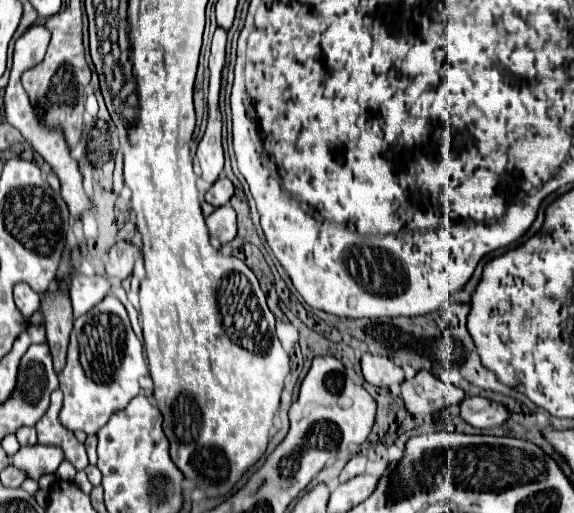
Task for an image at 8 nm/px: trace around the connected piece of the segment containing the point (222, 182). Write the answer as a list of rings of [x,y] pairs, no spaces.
[[[219,178],[205,194],[205,202],[209,202],[211,206],[219,208],[225,206],[229,202],[229,198],[233,196],[233,184],[227,178]]]

